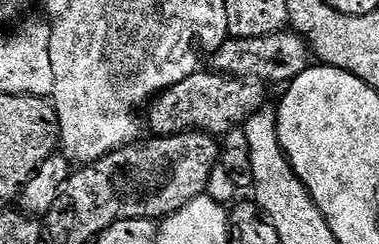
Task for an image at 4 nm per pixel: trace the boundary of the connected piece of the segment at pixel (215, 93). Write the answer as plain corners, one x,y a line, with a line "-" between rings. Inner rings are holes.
199,70
184,78
184,82
176,82
176,86
153,97
145,109
146,120
154,136
196,131
221,138
234,128
243,127
252,114
262,111
266,92
257,80
241,80
235,76
221,76
213,70

